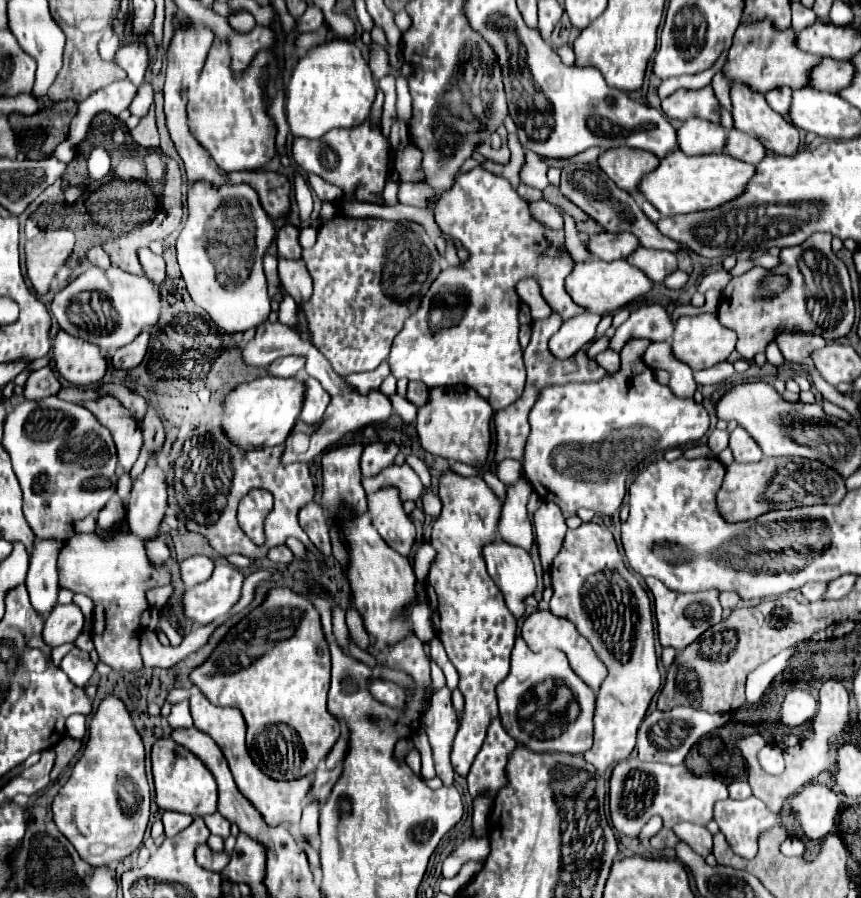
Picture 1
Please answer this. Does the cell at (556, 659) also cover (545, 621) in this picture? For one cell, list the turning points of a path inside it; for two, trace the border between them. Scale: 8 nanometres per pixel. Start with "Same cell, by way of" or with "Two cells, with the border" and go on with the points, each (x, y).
Two cells, with the border (521, 636), (528, 645), (528, 648), (534, 652), (547, 651), (550, 648), (563, 650), (564, 654), (568, 657), (572, 670), (596, 694)

